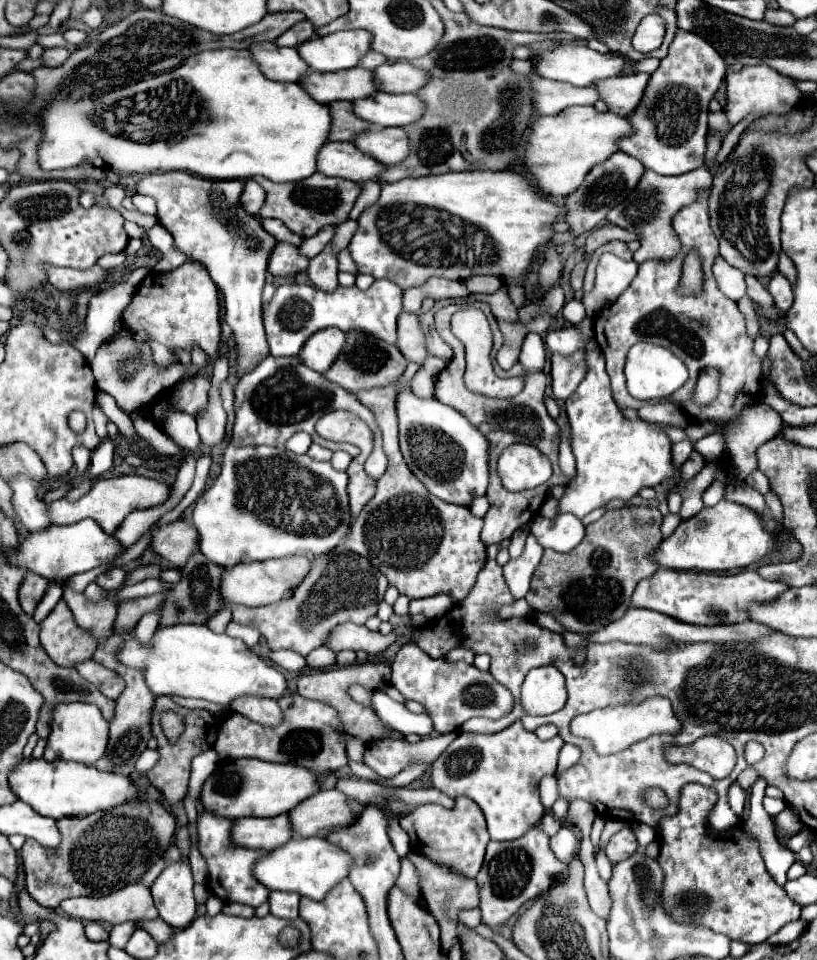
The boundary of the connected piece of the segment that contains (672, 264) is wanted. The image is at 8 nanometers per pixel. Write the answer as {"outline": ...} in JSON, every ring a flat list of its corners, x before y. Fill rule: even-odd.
{"outline":[[709,190,699,192,699,198,695,204,683,208,675,218,673,218,673,228,677,232,677,236,681,238,681,252,677,254,677,258,667,260,667,262,659,262,659,260,647,260,639,266,639,272,635,276,635,280,631,282,631,286,611,304,607,306,595,320,595,340,601,348,601,352,605,354,607,360,607,374,611,378,611,388,613,388,613,398,619,406,629,406,629,408,641,408,645,402,637,402,625,386,625,374,623,374,623,366,625,366,625,356,629,352,629,348,635,342,653,342,653,344,661,344,665,348,669,348,673,354,677,354,689,368,689,380,687,384,677,390,675,394,669,396,669,402,675,404,683,404,685,414,689,414,695,420,715,420,721,422,723,428,721,432,725,432,725,428,729,428,741,414,741,410,753,402,759,400,759,388,761,388,761,362,759,358,753,354,753,340,745,334,745,318,737,308,737,302,729,300,717,286,711,266,715,256,719,256,719,248,717,248,717,238,709,226,709,214,707,214,707,200,709,200],[691,250,697,250,699,258,701,258,701,270,703,270,703,292,697,298,683,298,679,294,679,280,681,280,681,264,683,264,683,256,689,254],[703,368,717,368,719,372,719,396,717,400,713,400,707,406,697,406,691,404,691,396,695,390,695,382,697,376],[743,392,745,400,737,400,737,394]]}

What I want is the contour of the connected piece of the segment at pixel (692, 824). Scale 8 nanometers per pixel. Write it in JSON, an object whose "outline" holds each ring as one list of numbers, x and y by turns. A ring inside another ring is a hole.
{"outline":[[685,784,677,814,659,822,659,864,665,872,663,904,675,920,703,924,743,944,761,944,785,924,799,920,801,906,769,876,753,836,739,826,727,832,711,830,709,812,715,802,717,792,713,788]]}

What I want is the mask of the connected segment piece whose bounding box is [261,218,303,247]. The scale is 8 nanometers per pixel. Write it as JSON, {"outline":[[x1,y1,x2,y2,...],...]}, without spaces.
{"outline":[[261,218,264,230,271,234,279,242,288,242,298,247,303,238,291,232,280,220,272,218]]}

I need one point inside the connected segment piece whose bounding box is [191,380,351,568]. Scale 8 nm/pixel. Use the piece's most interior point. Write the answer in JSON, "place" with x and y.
{"place":[267,502]}

